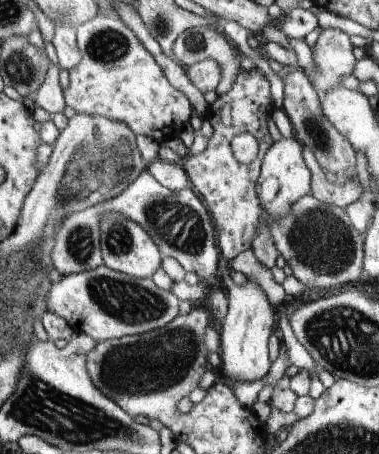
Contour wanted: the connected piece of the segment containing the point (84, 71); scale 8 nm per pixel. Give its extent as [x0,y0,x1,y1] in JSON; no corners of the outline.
[63,14,195,144]

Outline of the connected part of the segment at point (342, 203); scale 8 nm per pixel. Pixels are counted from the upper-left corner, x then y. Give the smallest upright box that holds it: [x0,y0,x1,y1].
[304,147,363,210]

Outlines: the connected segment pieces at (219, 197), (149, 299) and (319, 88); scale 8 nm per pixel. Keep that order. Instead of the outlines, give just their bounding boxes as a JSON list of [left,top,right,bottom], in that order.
[[183,69,274,263],[46,264,181,343],[307,28,357,96]]

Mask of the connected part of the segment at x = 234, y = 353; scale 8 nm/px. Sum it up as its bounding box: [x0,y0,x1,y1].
[218,280,278,382]

